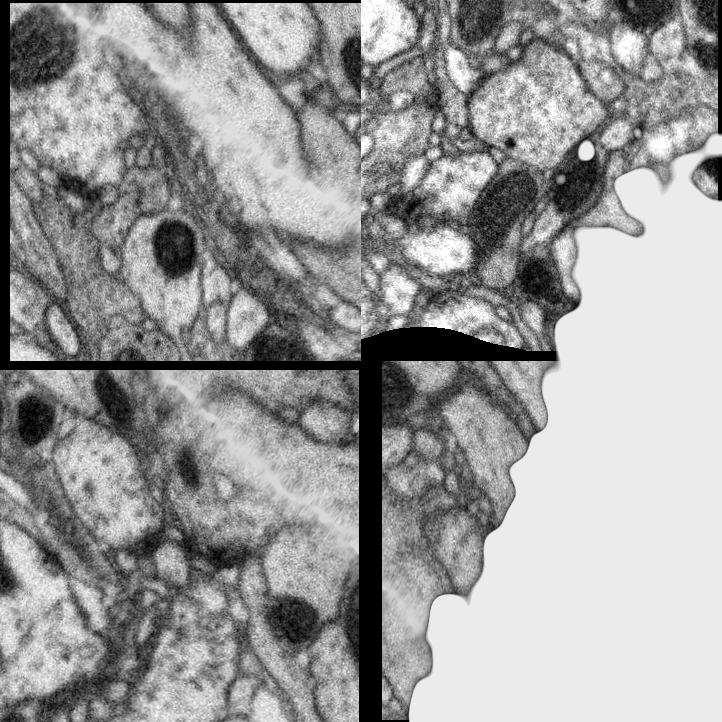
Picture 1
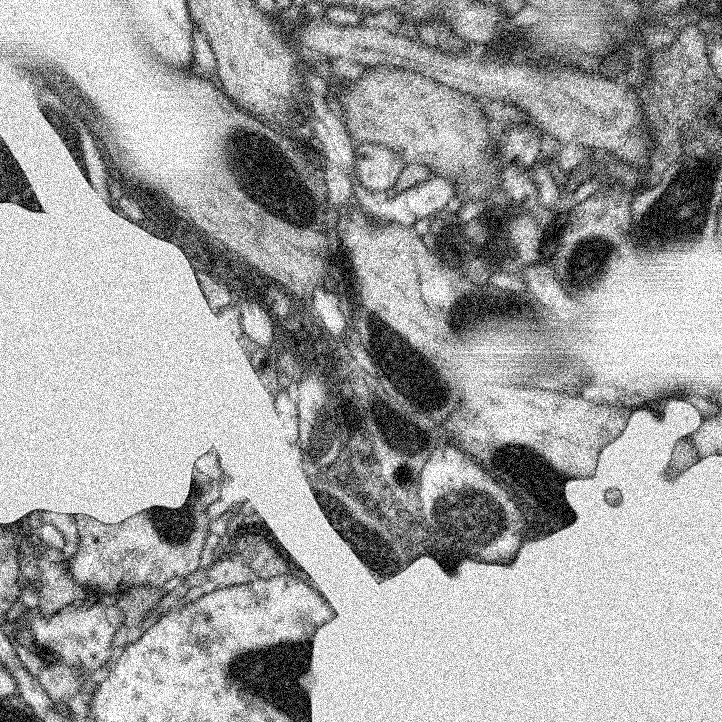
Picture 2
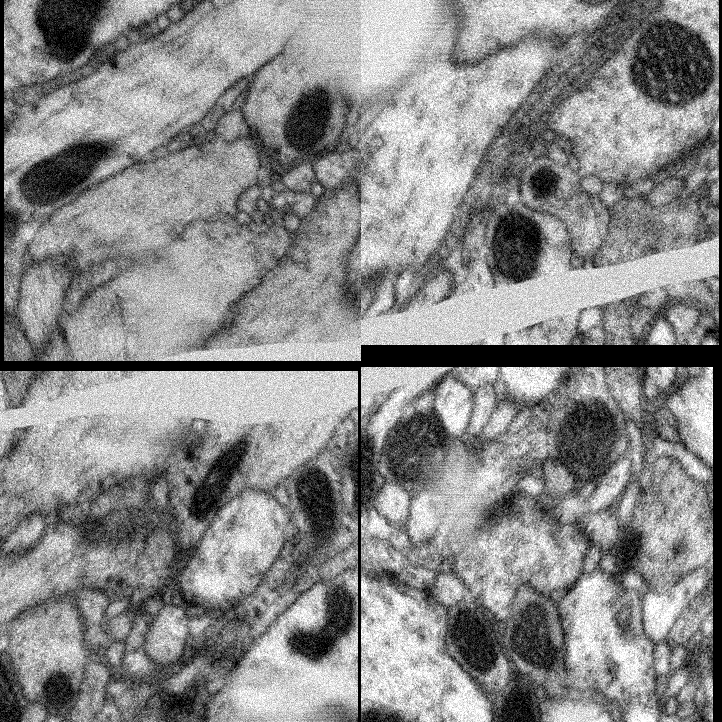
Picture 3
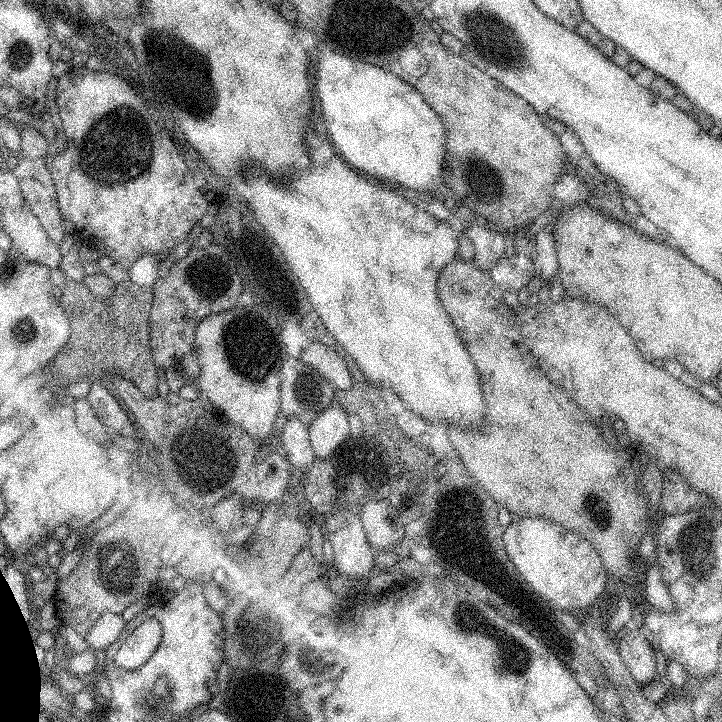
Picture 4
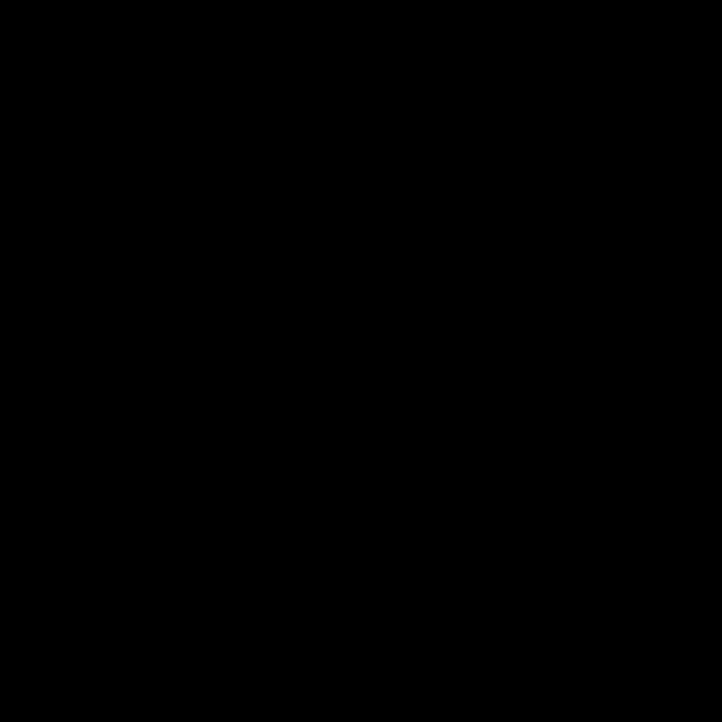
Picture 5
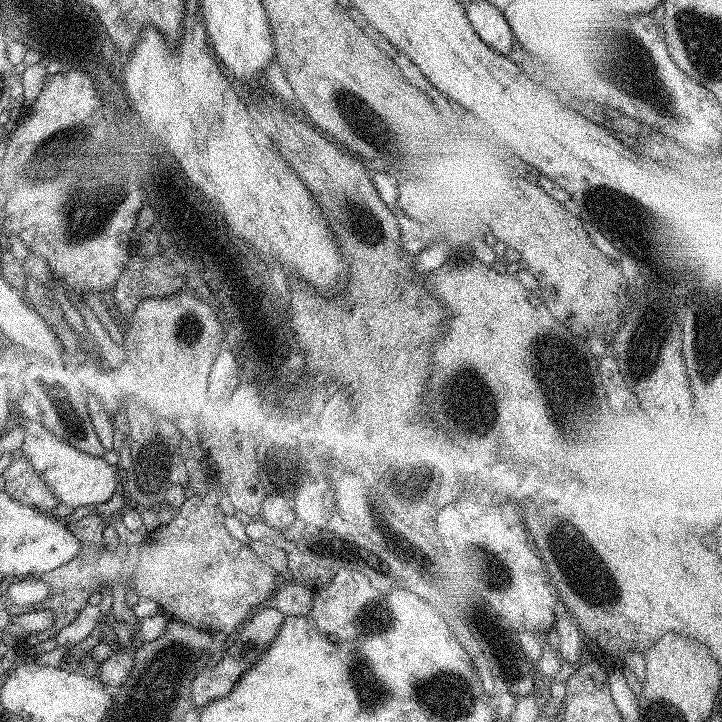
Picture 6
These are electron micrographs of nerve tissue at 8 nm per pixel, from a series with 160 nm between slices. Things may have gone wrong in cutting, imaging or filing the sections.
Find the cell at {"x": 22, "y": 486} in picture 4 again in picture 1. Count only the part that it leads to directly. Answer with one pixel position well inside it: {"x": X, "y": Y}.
{"x": 380, "y": 27}

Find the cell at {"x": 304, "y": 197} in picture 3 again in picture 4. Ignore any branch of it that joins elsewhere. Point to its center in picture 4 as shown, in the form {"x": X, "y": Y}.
{"x": 512, "y": 274}

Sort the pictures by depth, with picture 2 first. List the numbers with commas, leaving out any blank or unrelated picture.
2, 6, 1, 3, 4

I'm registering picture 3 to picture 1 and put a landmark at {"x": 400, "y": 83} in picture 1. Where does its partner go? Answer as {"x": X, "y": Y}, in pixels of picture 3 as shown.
{"x": 682, "y": 489}

